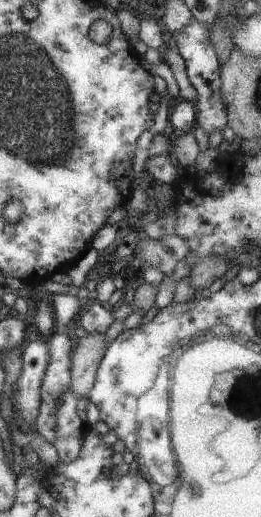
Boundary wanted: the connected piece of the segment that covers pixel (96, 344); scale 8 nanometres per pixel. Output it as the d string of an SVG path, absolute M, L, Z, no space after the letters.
M101 332L88 334L79 340L72 352L72 369L70 389L78 399L89 399L94 387L100 363L108 351L106 335Z

